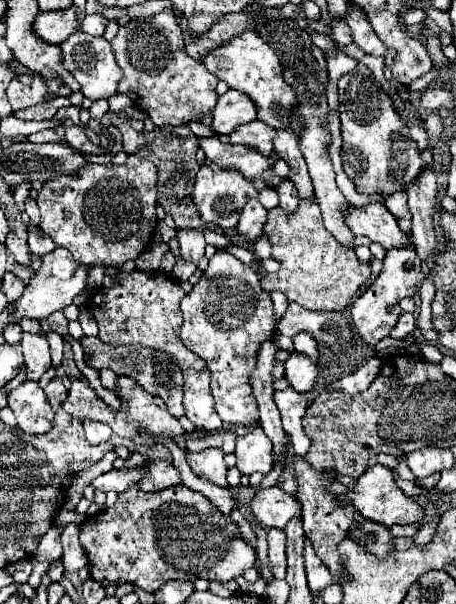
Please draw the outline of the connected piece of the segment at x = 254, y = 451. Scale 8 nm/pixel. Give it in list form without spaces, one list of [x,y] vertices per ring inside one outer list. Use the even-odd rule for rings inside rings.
[[[261,427],[237,439],[235,455],[237,455],[237,469],[243,475],[251,473],[267,475],[273,471],[273,445],[269,437],[265,437]]]

